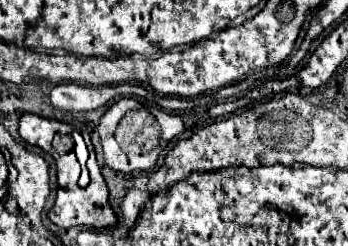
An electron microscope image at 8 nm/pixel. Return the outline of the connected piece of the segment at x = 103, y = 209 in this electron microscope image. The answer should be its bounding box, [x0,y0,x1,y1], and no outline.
[49,160,117,228]

